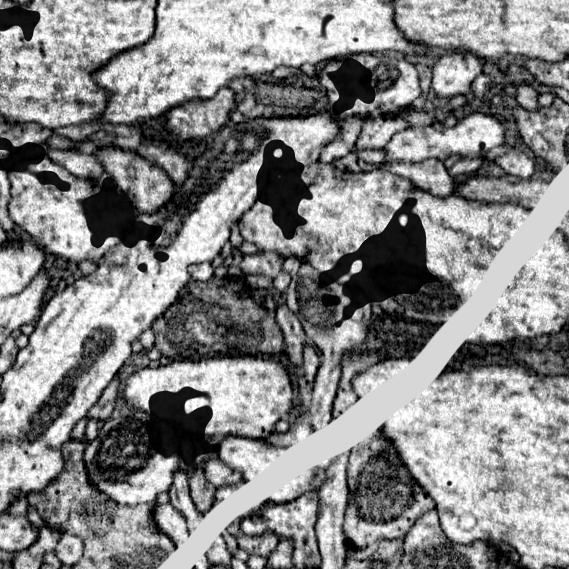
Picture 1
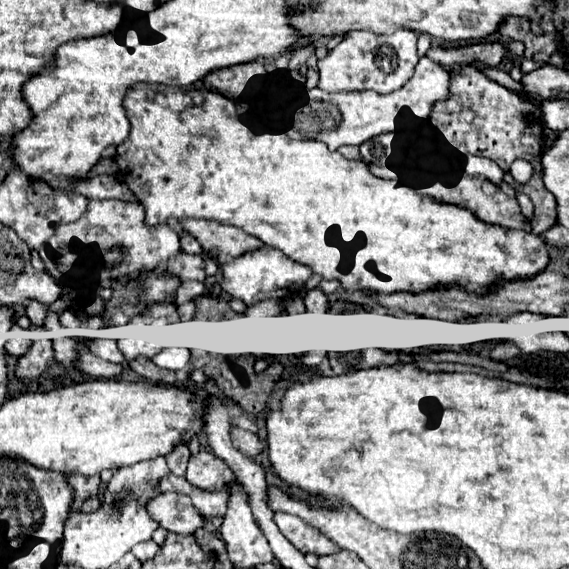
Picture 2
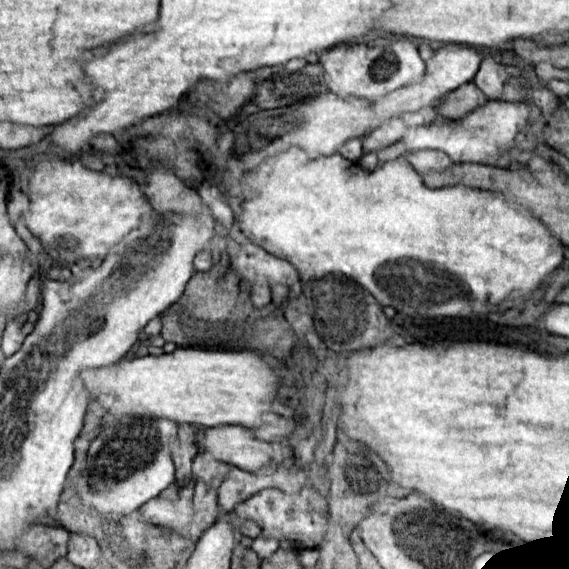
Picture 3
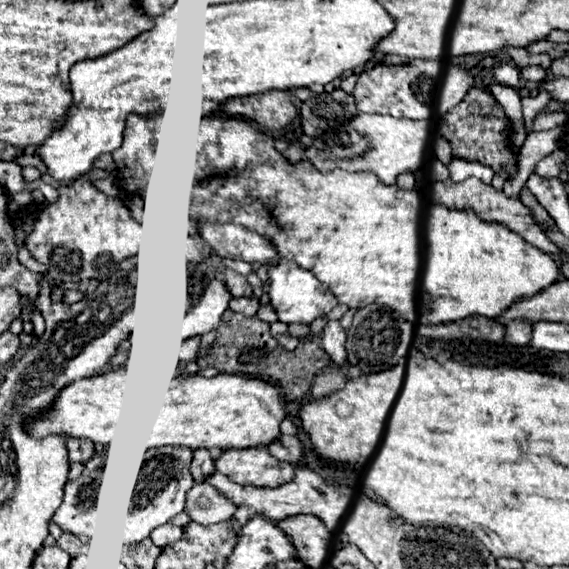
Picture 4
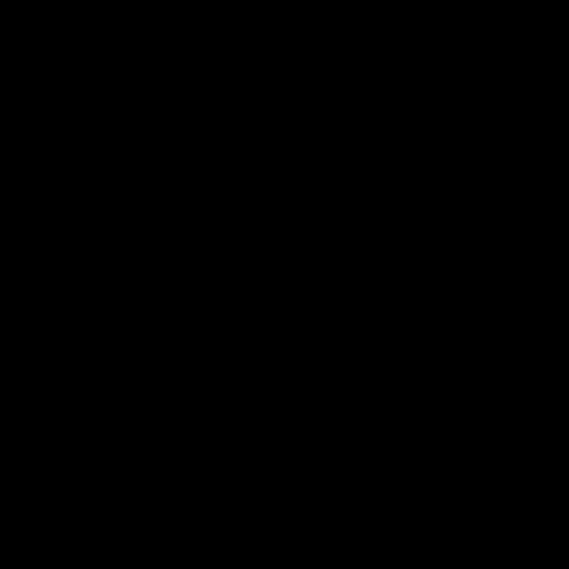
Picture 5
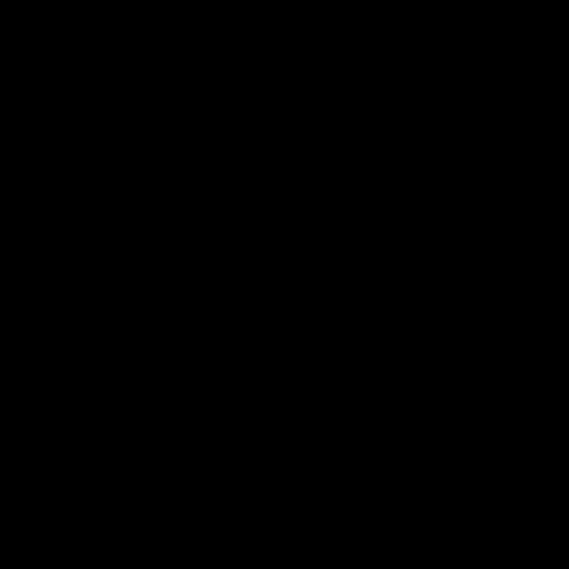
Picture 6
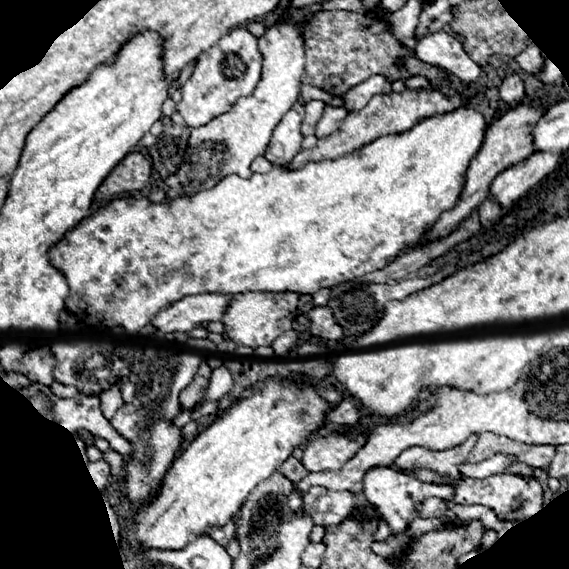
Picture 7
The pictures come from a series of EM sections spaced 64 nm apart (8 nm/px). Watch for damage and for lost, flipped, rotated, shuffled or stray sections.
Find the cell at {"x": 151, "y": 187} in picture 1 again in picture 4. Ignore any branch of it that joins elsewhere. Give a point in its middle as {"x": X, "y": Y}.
{"x": 235, "y": 243}

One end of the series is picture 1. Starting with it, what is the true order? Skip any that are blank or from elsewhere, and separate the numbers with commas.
1, 3, 4, 7, 2

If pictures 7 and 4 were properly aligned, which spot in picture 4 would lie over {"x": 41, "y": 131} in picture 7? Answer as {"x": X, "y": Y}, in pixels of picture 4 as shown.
{"x": 218, "y": 14}

